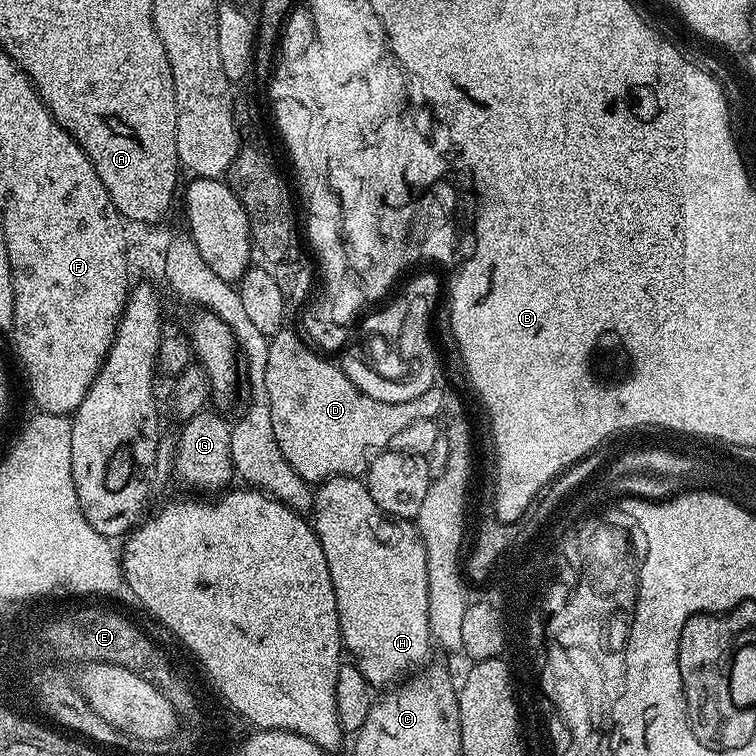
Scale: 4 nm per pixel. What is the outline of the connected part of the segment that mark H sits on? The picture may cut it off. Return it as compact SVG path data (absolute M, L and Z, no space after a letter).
M331 476L315 489L310 509L311 519L314 521L316 537L326 554L326 566L330 566L330 582L334 586L334 594L338 602L338 618L340 619L340 639L343 647L350 655L351 663L372 683L373 689L384 690L397 682L403 681L413 670L420 670L429 663L434 641L430 622L428 621L428 571L426 570L426 548L420 537L415 523L398 520L395 516L388 515L374 502L367 483L363 479L354 476Z

